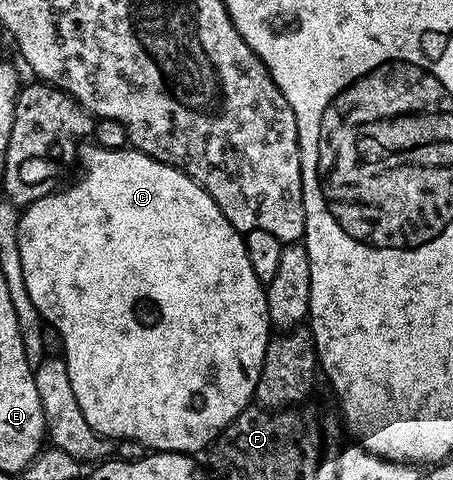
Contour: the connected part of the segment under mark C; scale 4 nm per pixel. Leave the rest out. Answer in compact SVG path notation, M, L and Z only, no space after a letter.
M85 142L79 148L79 164L80 160L85 169L70 188L62 187L49 196L39 198L20 213L17 241L27 294L31 294L31 302L35 302L35 310L39 310L42 321L61 336L67 375L75 399L98 435L113 442L134 440L153 452L197 454L200 448L201 451L208 449L221 429L227 427L244 408L250 407L254 399L265 347L271 339L266 285L261 284L259 278L255 278L255 270L251 270L244 235L227 222L211 194L204 192L187 174L138 152L132 146L107 150L98 144Z

